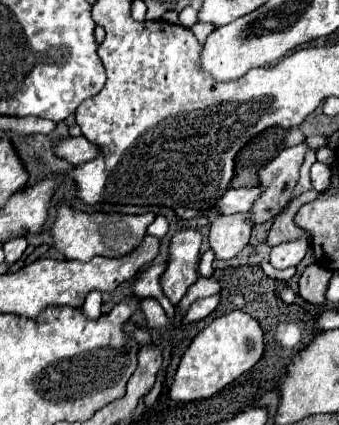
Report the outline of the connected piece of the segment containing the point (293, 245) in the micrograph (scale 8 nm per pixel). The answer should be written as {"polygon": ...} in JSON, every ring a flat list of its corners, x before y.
{"polygon":[[305,238,299,240,291,240,291,242,283,242,279,246,273,246,271,250,271,264,275,268,289,268,289,266,297,266,305,254,309,250,309,242]]}

